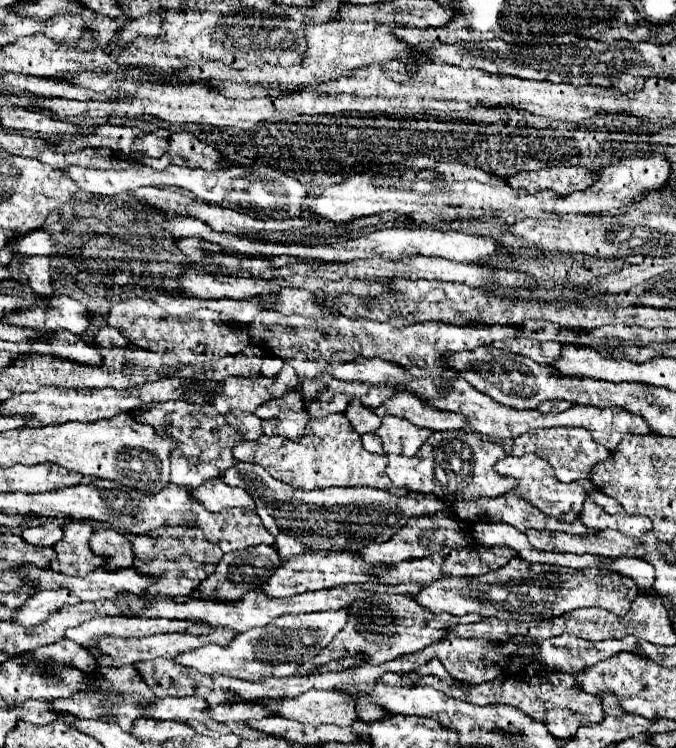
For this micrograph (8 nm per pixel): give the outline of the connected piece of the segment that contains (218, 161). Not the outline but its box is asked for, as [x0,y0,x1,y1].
[143,131,227,171]

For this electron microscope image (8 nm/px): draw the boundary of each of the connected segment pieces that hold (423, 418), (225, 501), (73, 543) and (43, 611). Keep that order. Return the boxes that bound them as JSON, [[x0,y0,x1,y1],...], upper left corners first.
[[373,391,465,431],[187,479,257,513],[49,523,105,575],[15,589,79,627]]

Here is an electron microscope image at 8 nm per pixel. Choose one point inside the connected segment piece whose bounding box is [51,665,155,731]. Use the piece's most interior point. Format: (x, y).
(121, 687)

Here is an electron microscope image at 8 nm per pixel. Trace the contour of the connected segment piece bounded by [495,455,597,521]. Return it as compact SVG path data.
M537 455L505 457L499 463L495 463L495 471L517 479L517 487L513 487L515 495L519 495L521 499L527 499L543 515L555 517L561 521L575 521L579 517L585 493L597 490L590 479L581 479L579 483L559 483L559 479L555 479L555 473L551 471L551 467L543 459L539 459Z

